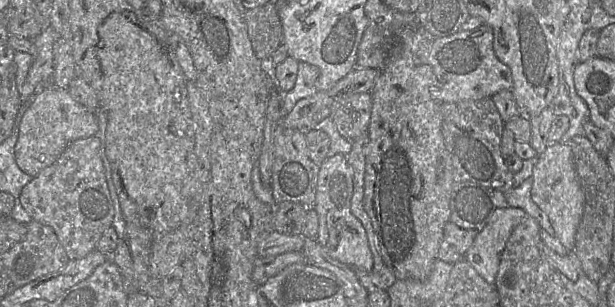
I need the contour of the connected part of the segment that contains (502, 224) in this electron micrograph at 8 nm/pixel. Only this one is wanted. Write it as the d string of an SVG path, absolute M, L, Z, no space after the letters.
M517 207L496 209L466 251L464 260L490 285L495 286L500 257L508 238L526 216L527 213Z

